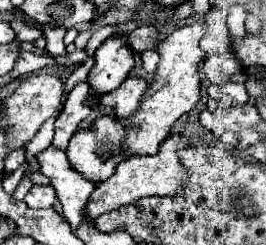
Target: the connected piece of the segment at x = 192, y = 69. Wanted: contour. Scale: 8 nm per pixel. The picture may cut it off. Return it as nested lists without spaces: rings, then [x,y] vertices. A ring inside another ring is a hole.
[[[195,21],[195,23],[183,25],[157,47],[161,61],[159,61],[159,67],[155,71],[155,79],[153,79],[151,87],[143,95],[139,111],[131,117],[131,121],[117,119],[119,123],[123,123],[127,127],[129,155],[153,155],[153,153],[157,153],[159,145],[167,139],[171,125],[183,113],[189,113],[197,105],[197,101],[201,99],[201,95],[199,95],[199,91],[201,91],[199,67],[203,67],[207,55],[205,55],[205,51],[201,51],[199,41],[201,41],[205,29],[207,29],[205,21]]]

